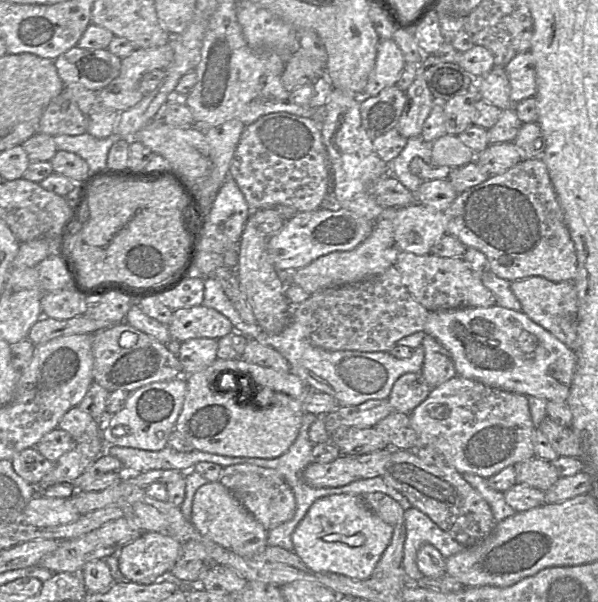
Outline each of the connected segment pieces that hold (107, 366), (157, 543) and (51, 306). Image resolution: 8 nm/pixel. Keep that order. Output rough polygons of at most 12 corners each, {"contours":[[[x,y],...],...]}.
{"contours":[[[127,322],[93,336],[93,382],[133,392],[185,377],[178,355]],[[144,532],[119,551],[131,582],[171,574],[181,546],[168,534]],[[70,288],[44,292],[42,315],[84,316],[90,301]]]}

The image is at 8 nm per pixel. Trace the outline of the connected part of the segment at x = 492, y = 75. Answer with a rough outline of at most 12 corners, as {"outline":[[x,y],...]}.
{"outline":[[504,66],[476,77],[482,100],[513,108]]}

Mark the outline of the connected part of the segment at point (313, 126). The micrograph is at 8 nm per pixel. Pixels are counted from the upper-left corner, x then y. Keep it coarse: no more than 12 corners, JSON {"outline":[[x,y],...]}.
{"outline":[[319,122],[244,128],[229,177],[250,213],[319,209],[331,167]]}

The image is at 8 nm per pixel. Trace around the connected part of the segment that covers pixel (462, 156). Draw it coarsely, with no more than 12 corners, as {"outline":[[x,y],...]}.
{"outline":[[457,135],[432,142],[432,163],[459,167],[475,151]]}

